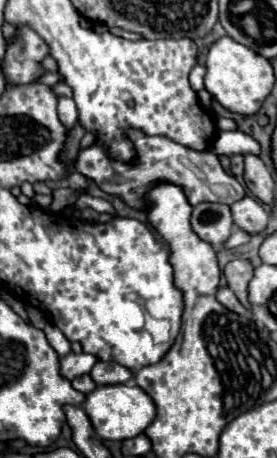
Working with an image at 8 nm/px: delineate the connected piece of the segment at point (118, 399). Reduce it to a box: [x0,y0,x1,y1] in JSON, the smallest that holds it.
[84,384,156,440]

